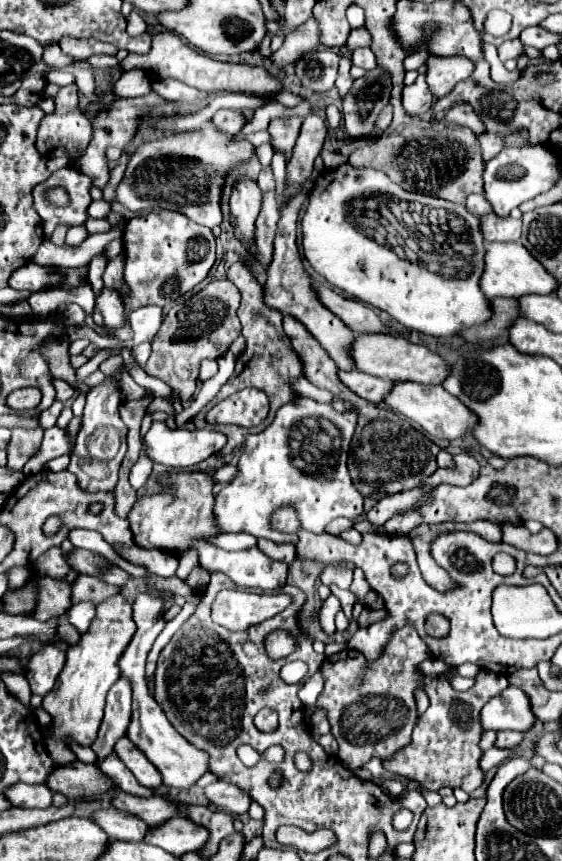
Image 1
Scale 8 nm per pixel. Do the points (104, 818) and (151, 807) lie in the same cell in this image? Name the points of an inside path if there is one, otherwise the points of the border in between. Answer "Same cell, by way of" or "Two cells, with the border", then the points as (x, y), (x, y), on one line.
Two cells, with the border (113, 807), (131, 813), (133, 814), (133, 816), (137, 816), (137, 818), (144, 820), (150, 827)

